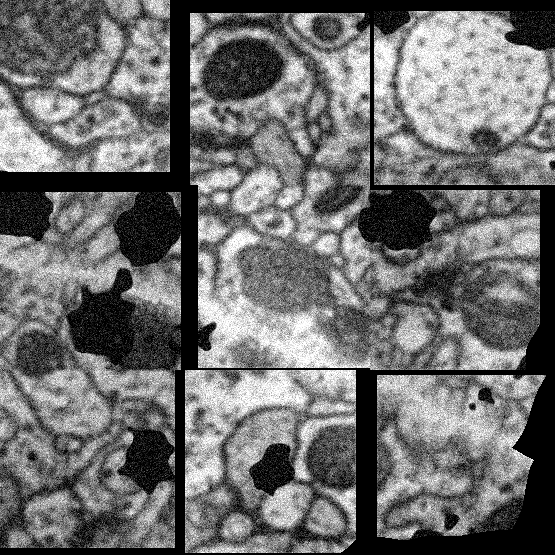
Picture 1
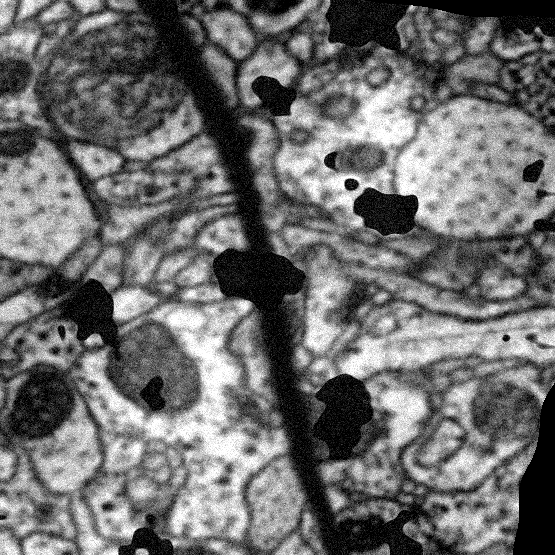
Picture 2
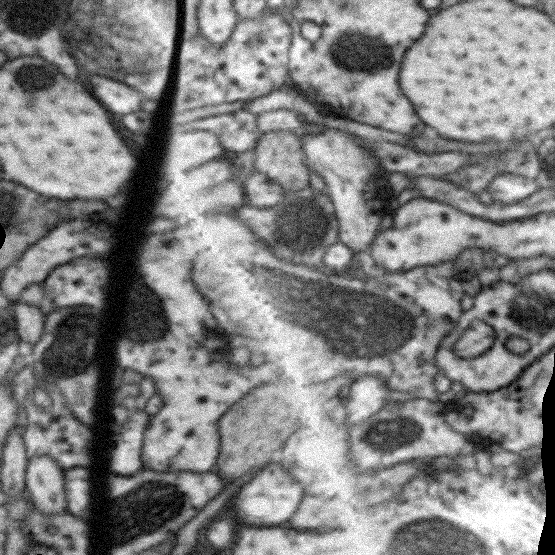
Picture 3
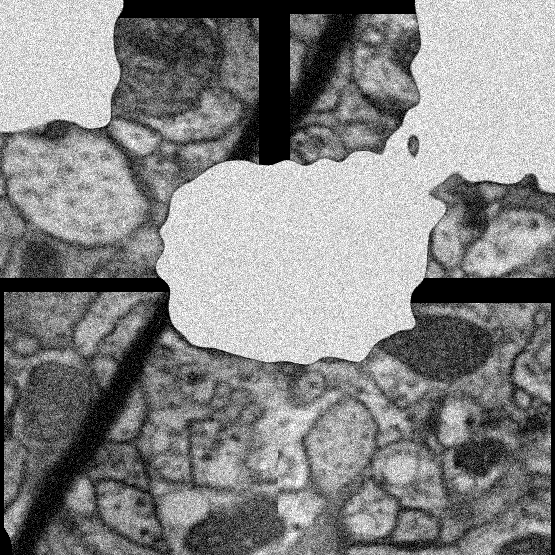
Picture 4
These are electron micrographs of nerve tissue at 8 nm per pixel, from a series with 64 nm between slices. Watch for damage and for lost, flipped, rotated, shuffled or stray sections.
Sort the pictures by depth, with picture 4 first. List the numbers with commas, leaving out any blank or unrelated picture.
4, 3, 2, 1

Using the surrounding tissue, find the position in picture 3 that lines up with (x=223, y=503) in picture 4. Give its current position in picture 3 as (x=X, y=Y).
(x=122, y=491)

